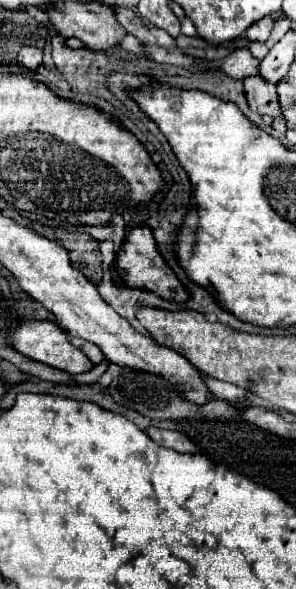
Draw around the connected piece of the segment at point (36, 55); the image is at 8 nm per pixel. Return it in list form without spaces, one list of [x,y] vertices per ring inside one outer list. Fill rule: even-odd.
[[[22,46],[22,50],[18,52],[16,62],[26,66],[26,68],[30,68],[30,70],[36,70],[42,64],[42,50],[40,48],[32,48],[32,46]]]

